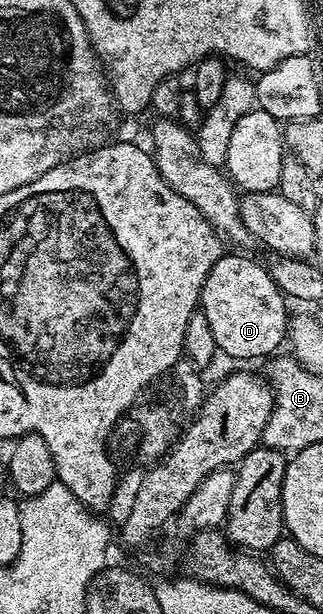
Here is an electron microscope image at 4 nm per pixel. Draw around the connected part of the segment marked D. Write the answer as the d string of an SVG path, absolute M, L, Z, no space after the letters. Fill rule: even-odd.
M236 251L229 257L228 254L220 256L214 267L210 267L210 275L206 275L200 292L199 308L206 315L206 323L210 323L210 331L214 331L216 348L223 356L225 353L228 357L264 357L267 353L275 354L275 349L286 341L290 310L284 306L285 294L280 292L267 268L248 256L252 255L241 255Z

